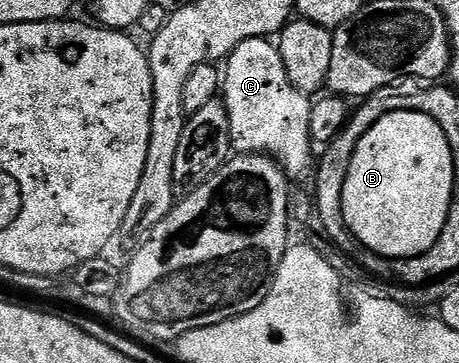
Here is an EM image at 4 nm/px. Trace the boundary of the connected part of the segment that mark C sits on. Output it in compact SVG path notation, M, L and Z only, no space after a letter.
M255 37L238 43L236 50L226 58L226 64L222 69L222 100L230 119L232 147L237 154L263 153L278 162L281 169L292 179L302 176L308 168L313 168L314 142L310 131L313 102L309 94L298 91L290 83L279 48L271 40Z

